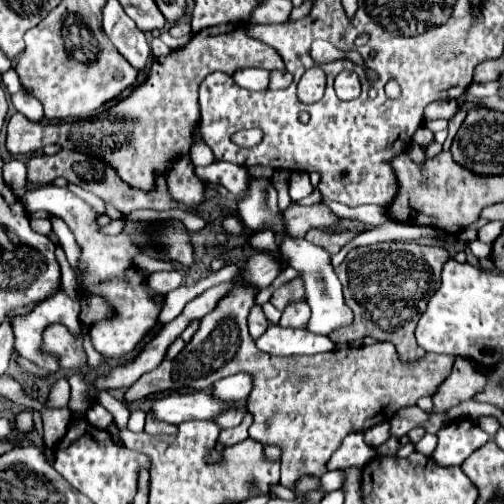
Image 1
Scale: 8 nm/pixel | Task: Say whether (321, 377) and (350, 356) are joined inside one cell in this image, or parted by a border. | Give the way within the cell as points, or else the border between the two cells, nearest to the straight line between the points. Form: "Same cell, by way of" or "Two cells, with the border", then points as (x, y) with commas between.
Same cell, by way of (334, 373)

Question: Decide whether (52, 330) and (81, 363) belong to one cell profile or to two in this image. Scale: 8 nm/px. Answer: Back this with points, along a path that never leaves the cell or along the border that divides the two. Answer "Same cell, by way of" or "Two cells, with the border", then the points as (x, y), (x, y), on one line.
Same cell, by way of (70, 349)

